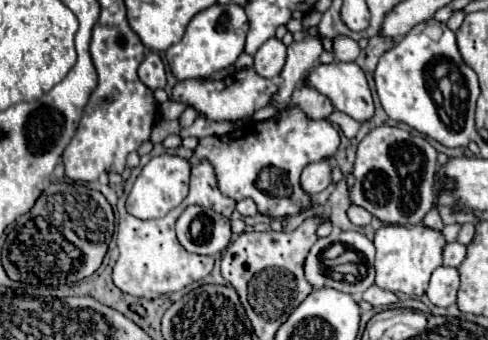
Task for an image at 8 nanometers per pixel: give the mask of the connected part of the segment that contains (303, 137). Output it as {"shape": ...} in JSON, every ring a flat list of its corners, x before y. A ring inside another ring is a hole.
{"shape":[[293,108,293,110,287,110,267,122,253,122,253,124,247,124,239,130,225,134,225,136,199,138,199,144,193,150,191,162,193,164,203,162,203,160,211,162,215,176,217,176,217,188,221,190,221,194,233,198,235,202,239,202,243,198,251,198,257,204,261,214,283,218,283,216,297,214,301,208,309,206,309,202,311,202,311,198,299,186,299,176,301,176,303,168,317,160,331,160,337,154,337,148,339,148,339,132,329,122,311,120,299,108]]}

